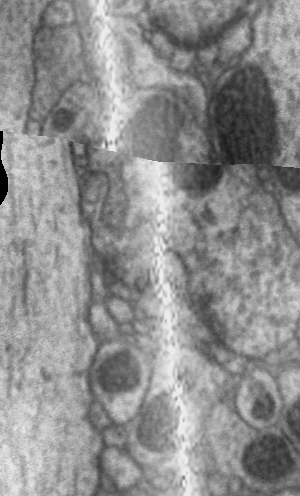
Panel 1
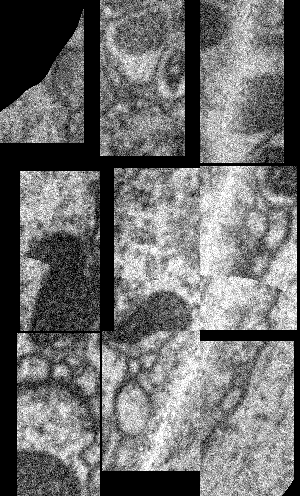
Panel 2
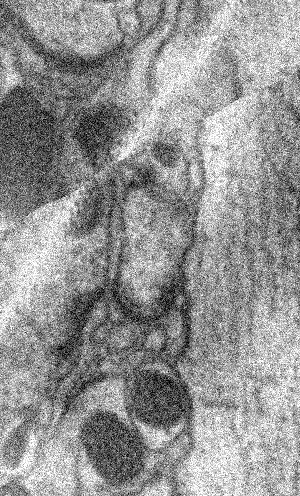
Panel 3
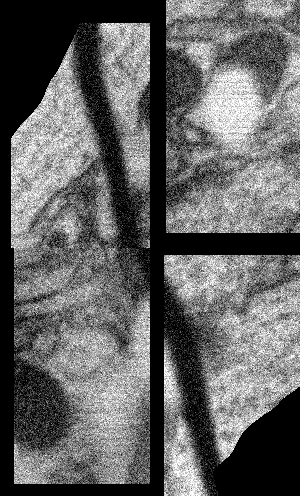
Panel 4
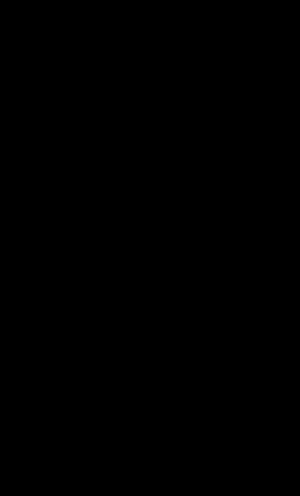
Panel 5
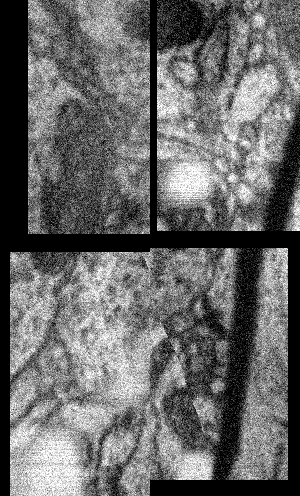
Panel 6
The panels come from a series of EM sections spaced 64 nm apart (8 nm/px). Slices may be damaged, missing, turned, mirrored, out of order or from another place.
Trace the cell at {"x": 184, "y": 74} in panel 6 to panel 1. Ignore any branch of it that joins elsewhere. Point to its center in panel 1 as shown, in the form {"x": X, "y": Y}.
{"x": 130, "y": 8}

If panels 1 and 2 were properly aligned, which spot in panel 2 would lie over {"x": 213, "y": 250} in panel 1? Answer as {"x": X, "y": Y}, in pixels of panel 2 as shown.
{"x": 165, "y": 233}

